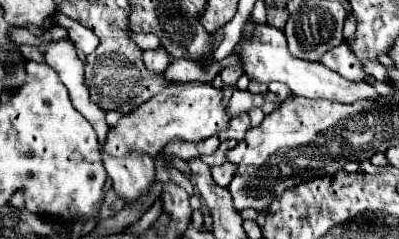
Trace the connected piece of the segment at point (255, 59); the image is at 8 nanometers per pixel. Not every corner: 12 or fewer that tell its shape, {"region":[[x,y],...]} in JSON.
{"region":[[260,26],[238,54],[258,82],[354,104],[380,94],[294,58],[282,30]]}

